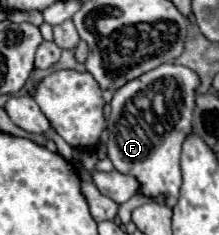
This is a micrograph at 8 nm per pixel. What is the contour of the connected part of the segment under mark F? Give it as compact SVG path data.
M161 64L121 86L111 100L107 156L115 170L131 174L141 182L147 196L165 194L167 206L175 206L181 188L179 156L187 136L193 134L193 110L199 76L179 64Z

